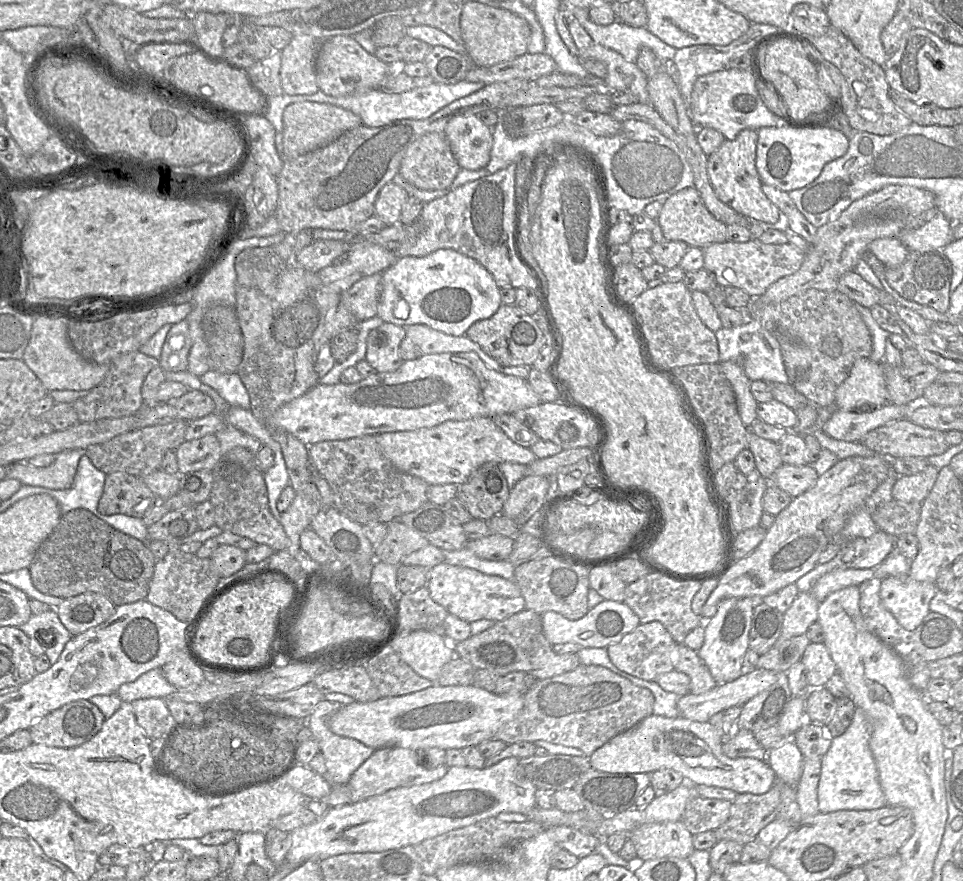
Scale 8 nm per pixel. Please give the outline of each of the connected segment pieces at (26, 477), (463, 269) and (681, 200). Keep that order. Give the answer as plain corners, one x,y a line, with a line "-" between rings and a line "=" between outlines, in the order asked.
86,449
65,450
56,454
55,461
47,467
36,467
27,462
15,462
6,467
6,478
19,480
23,485
40,486
55,490
72,487
80,458
86,454
=
439,249
423,257
397,258
382,272
377,316
405,328
420,324
463,336
475,322
494,315
501,305
500,288
482,264
453,249
=
694,186
684,188
665,200
656,221
665,240
683,241
690,247
701,249
713,243
727,241
727,225
708,211

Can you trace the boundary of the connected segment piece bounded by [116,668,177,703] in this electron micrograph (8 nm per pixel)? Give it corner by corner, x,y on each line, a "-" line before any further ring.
154,668
140,675
135,681
122,684
116,694
123,702
143,698
167,698
176,692
176,687
164,677
161,668

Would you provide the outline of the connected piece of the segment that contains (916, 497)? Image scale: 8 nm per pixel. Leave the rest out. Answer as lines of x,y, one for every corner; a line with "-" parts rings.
932,465
910,476
900,475
898,476
893,488
893,499
903,502
923,502
932,490
939,469

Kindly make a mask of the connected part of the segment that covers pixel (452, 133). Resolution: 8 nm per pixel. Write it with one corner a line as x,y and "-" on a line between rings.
478,115
452,117
447,123
444,133
461,168
479,170
488,165
493,147
493,129
485,125

